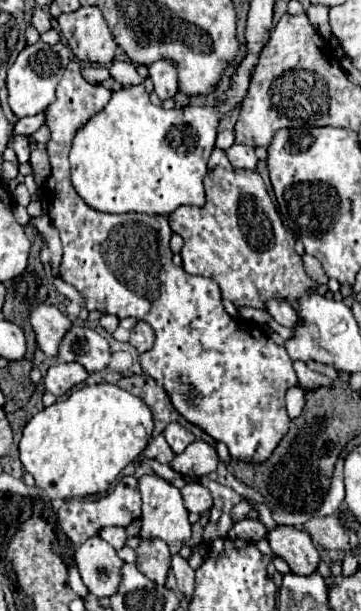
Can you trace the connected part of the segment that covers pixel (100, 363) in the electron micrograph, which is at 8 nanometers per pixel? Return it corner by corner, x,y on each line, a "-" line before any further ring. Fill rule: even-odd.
73,325
59,347
59,359
81,363
89,373
95,373
103,371
109,365
111,349
97,331

